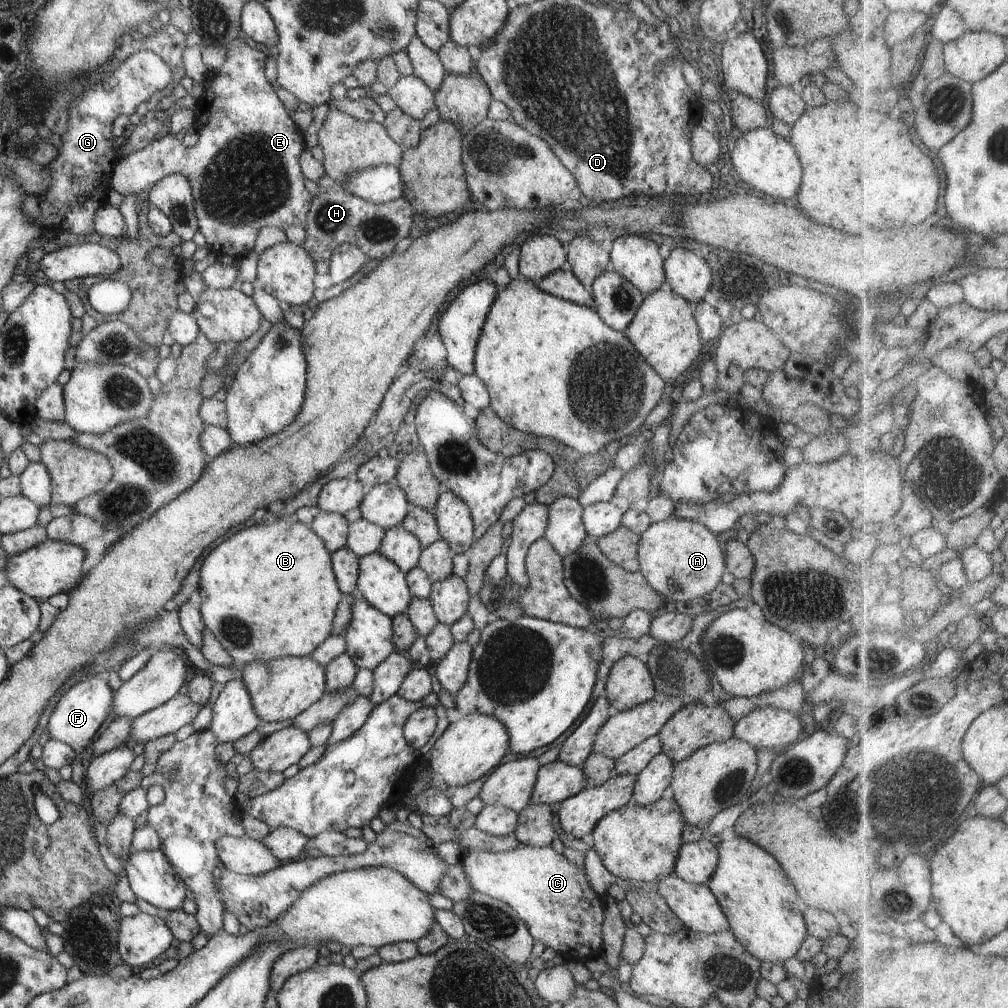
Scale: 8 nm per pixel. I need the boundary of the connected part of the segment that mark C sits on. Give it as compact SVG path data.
M520 843L517 849L498 852L472 849L463 854L460 866L464 867L474 891L509 904L526 924L532 938L540 940L546 948L555 950L564 960L585 963L590 959L603 956L601 926L604 920L605 902L602 896L592 889L584 869L578 868L550 845L533 847Z

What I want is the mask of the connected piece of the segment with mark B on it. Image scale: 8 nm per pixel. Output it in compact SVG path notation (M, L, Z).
M278 518L236 532L218 544L200 568L199 611L205 628L241 668L254 661L308 657L332 634L333 618L343 597L331 565L331 554L320 536L300 521L288 523Z

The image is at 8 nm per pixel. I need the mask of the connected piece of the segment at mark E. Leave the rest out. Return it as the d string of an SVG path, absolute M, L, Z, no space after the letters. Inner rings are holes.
M240 37L235 38L227 46L227 57L224 64L216 71L212 73L213 78L210 81L210 87L203 90L202 95L196 99L193 112L195 113L194 122L198 127L199 139L194 146L185 147L182 141L178 141L174 135L164 135L157 141L152 141L146 148L139 150L138 152L125 156L122 160L118 160L114 165L111 174L111 188L122 194L137 195L141 190L144 190L149 184L156 184L159 180L162 180L165 176L181 174L188 178L192 194L195 200L195 213L199 222L199 230L205 236L207 240L207 248L210 252L216 255L228 254L233 256L236 260L241 260L254 248L254 242L256 242L256 236L260 228L264 226L274 226L274 228L280 228L285 231L291 226L302 227L305 230L305 224L310 212L311 202L313 196L311 192L304 185L304 175L301 171L299 163L301 152L305 149L303 131L292 121L289 110L286 109L278 95L274 91L273 85L270 84L268 78L264 75L265 60L268 58L266 49L254 45L252 42L243 42Z

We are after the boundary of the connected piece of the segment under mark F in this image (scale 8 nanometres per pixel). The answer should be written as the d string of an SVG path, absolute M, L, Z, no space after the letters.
M86 676L58 700L56 708L49 716L48 736L70 745L76 756L84 752L94 741L96 732L104 724L108 714L112 712L113 696L113 690L110 689L106 677Z

